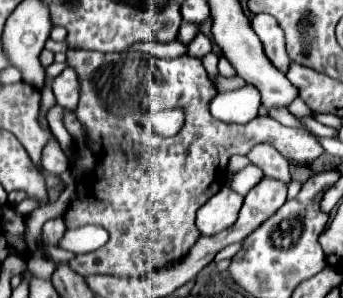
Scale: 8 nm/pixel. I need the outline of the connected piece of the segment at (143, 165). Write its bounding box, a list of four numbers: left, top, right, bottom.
[65,50,325,276]

